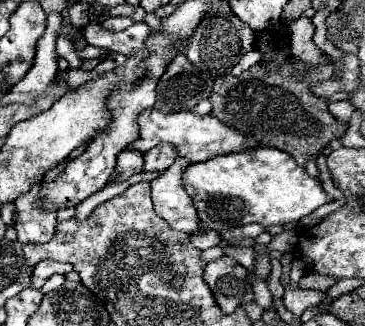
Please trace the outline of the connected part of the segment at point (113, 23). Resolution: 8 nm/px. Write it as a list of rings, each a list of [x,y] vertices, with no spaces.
[[[110,17],[102,22],[100,25],[109,31],[122,31],[131,26],[134,22],[128,17]]]

